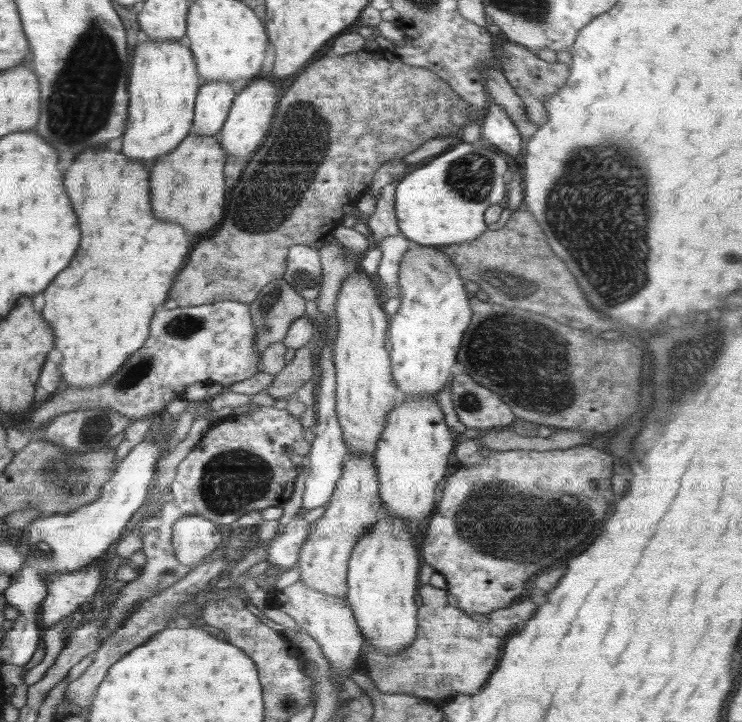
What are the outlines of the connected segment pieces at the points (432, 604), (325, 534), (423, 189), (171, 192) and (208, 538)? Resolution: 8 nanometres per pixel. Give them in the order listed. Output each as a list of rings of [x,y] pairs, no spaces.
[[[426,584],[419,589],[418,596],[422,597],[422,605],[417,607],[418,614],[418,632],[416,640],[400,654],[386,656],[374,650],[372,646],[364,648],[364,672],[374,682],[376,689],[388,694],[406,694],[424,698],[436,705],[442,706],[442,703],[456,694],[472,695],[476,694],[494,671],[494,664],[500,658],[500,644],[502,640],[512,634],[519,622],[526,621],[534,616],[534,610],[538,610],[538,604],[528,598],[518,604],[512,604],[509,607],[488,612],[486,617],[488,622],[479,622],[470,618],[460,608],[451,606],[448,603],[448,592],[446,589],[436,588]]]
[[[349,455],[343,465],[341,480],[336,484],[326,512],[321,519],[313,521],[311,531],[300,549],[296,569],[300,569],[300,583],[322,594],[339,595],[348,592],[347,566],[356,542],[370,532],[370,528],[383,516],[373,457]]]
[[[458,144],[440,156],[432,158],[428,164],[416,168],[414,172],[402,178],[396,186],[394,194],[394,210],[398,219],[399,231],[406,236],[413,245],[426,247],[438,247],[470,241],[479,238],[487,230],[488,225],[484,222],[486,209],[498,204],[507,194],[506,184],[508,165],[506,160],[500,157],[498,150],[478,144]]]
[[[191,133],[172,152],[158,158],[150,172],[152,214],[156,220],[184,224],[186,234],[206,238],[224,216],[226,161],[226,152],[222,150],[218,136],[194,136]]]
[[[189,515],[178,519],[173,526],[172,546],[174,556],[182,566],[194,568],[204,558],[218,552],[222,530],[211,520]]]

